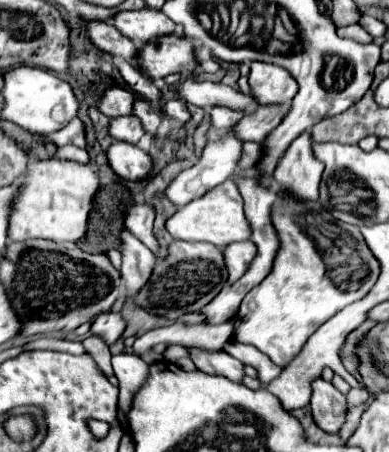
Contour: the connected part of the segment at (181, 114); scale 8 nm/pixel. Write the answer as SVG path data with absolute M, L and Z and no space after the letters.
M169 100L165 106L163 106L163 112L169 116L169 118L175 118L179 122L187 122L191 118L185 102L181 100Z

